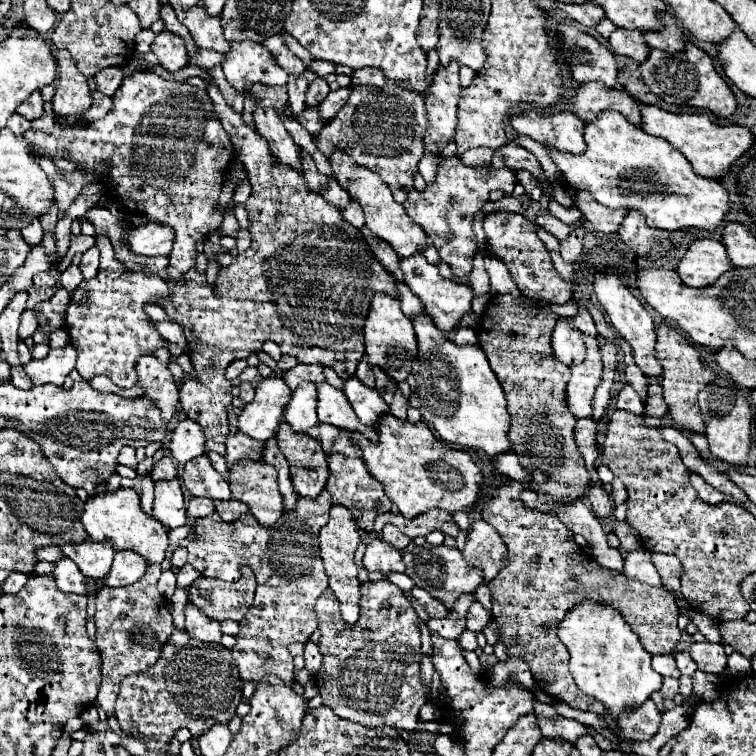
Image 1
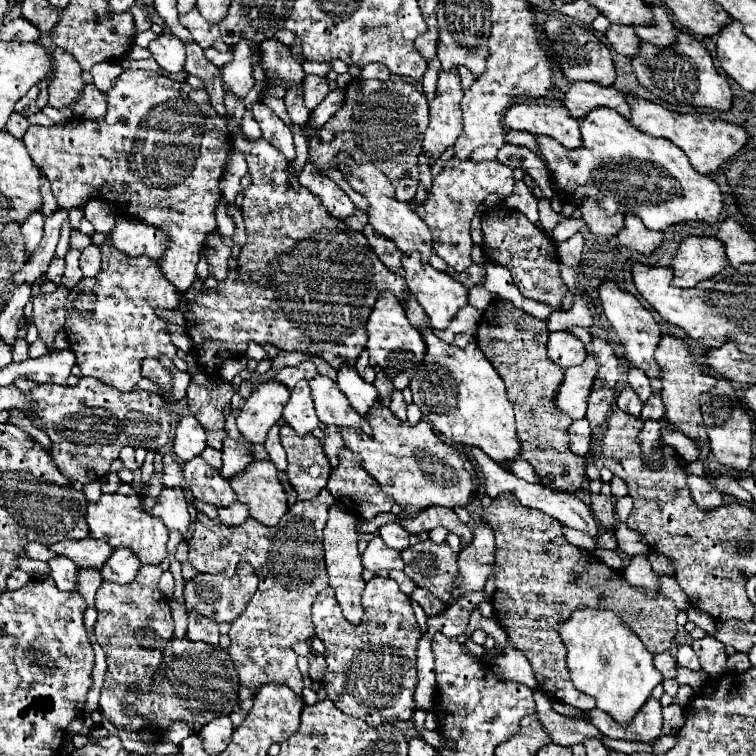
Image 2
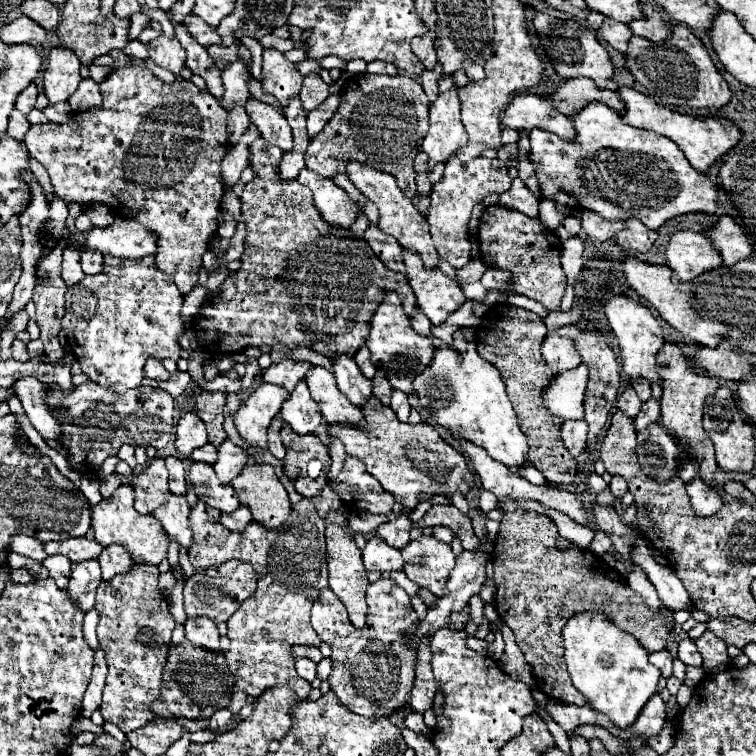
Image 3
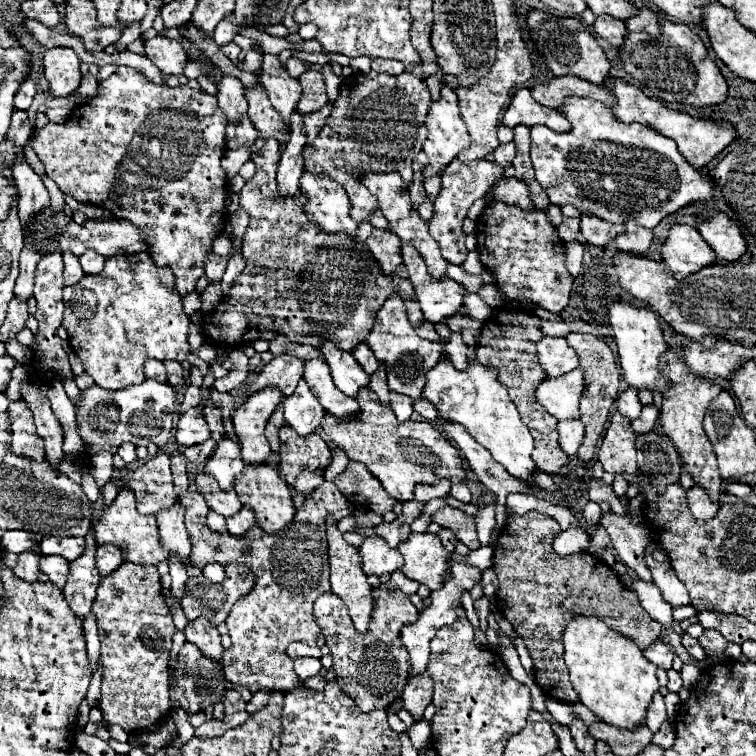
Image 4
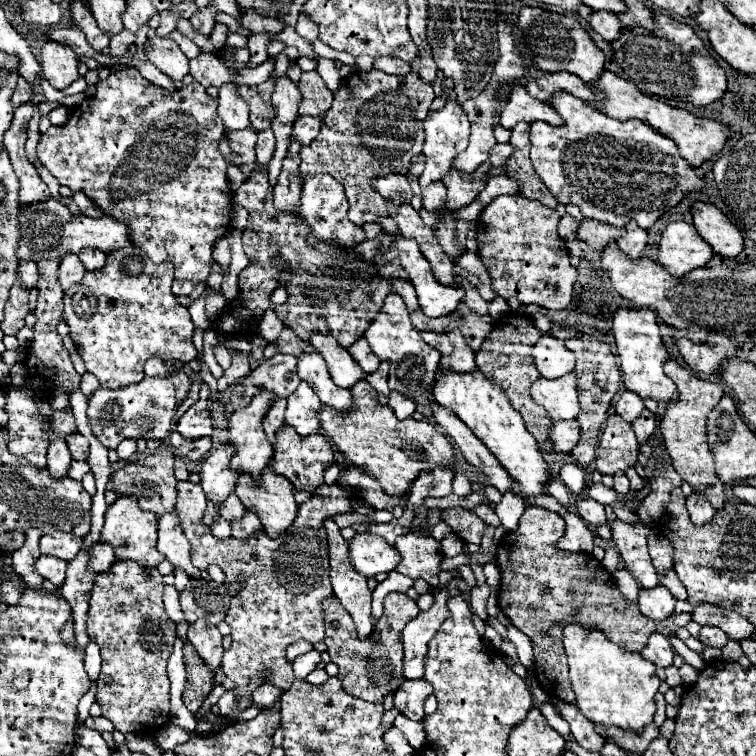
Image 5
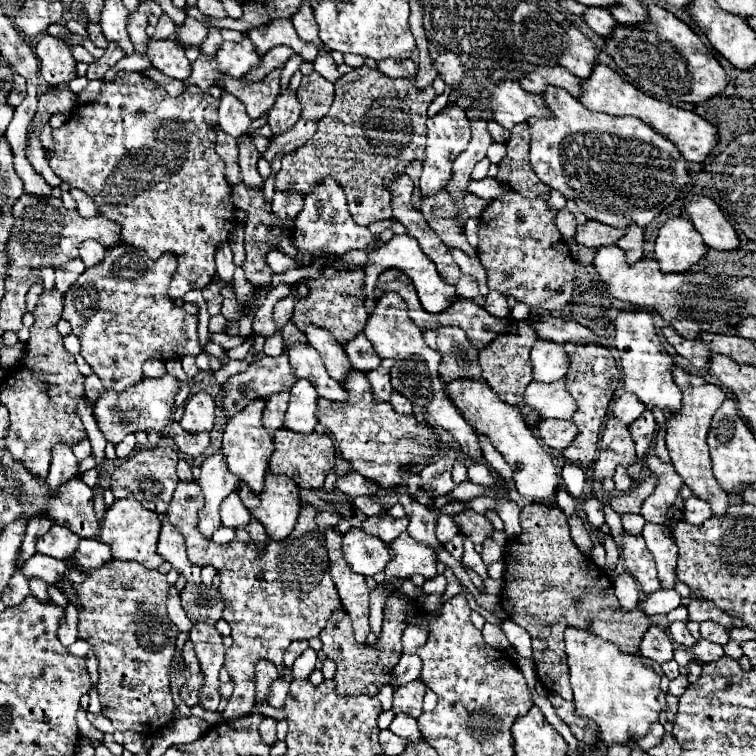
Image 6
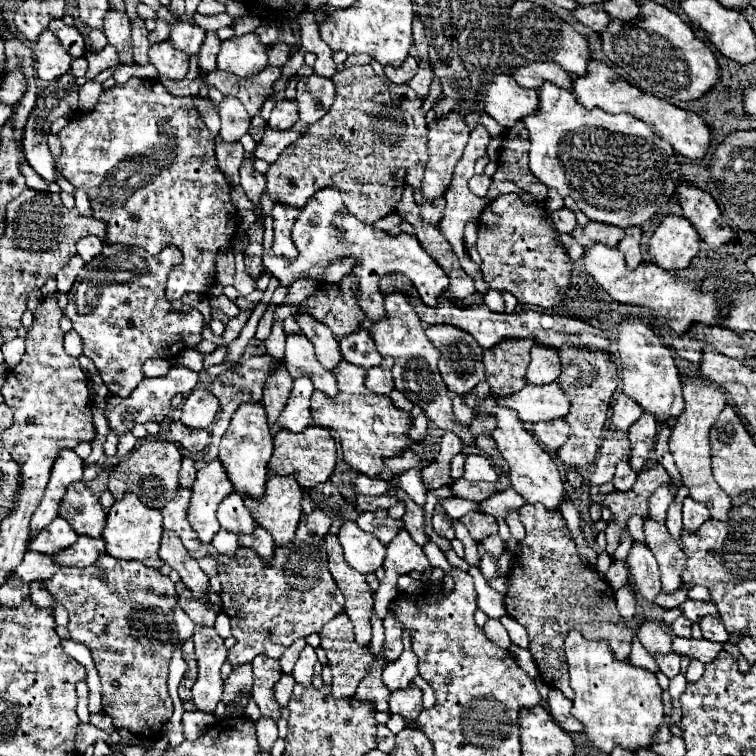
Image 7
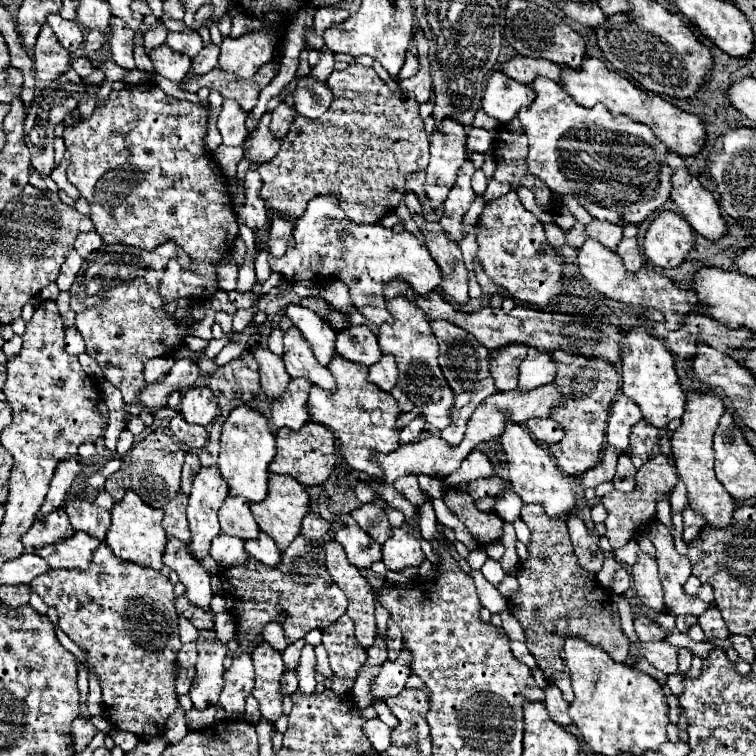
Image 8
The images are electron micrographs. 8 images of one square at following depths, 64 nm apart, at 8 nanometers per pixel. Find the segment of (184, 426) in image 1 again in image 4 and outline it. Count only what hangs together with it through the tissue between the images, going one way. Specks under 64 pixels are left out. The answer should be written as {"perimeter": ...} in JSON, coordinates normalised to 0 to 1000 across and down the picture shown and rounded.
{"perimeter":[[[257,537],[238,550],[235,566],[233,566],[233,582],[238,587],[254,590],[275,579],[278,579],[278,571],[275,571],[275,558],[267,550],[267,537]]]}

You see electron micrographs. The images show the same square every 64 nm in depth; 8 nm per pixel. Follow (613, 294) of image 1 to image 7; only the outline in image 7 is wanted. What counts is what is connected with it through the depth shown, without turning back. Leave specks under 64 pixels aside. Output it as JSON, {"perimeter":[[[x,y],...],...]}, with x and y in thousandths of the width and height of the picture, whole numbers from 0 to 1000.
{"perimeter":[[[831,421],[823,423],[817,434],[817,466],[823,479],[823,519],[839,526],[854,548],[862,548],[868,558],[881,558],[886,553],[897,553],[905,540],[902,526],[902,505],[897,497],[897,487],[884,466],[876,458],[860,434],[860,429],[849,421]]]}

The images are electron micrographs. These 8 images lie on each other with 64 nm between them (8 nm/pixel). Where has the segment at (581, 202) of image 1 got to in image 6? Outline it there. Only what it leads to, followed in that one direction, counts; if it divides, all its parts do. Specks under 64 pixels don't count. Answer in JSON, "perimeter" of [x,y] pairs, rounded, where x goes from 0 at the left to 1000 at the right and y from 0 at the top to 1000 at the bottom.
{"perimeter":[[[778,291],[775,296],[765,299],[759,317],[765,323],[778,325],[778,328],[791,328],[791,325],[815,323],[815,317],[820,317],[820,312],[825,312],[825,304],[810,302],[810,299],[786,294],[786,291]]]}

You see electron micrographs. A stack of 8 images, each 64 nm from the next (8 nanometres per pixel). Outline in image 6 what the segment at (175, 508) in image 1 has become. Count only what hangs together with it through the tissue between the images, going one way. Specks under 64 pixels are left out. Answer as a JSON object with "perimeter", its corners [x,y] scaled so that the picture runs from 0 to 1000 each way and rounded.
{"perimeter":[[[214,688],[214,704],[209,717],[209,733],[235,754],[249,772],[267,772],[265,767],[265,749],[257,749],[246,735],[246,722],[241,706],[222,690]]]}

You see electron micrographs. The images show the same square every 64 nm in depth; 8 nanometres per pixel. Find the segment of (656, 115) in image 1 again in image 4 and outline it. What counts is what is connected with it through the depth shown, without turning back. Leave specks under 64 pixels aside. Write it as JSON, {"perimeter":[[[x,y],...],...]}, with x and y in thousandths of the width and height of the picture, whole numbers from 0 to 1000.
{"perimeter":[[[812,103],[810,111],[810,124],[815,127],[815,138],[810,146],[810,151],[820,159],[820,161],[847,161],[852,167],[860,167],[862,172],[889,183],[897,190],[899,204],[910,212],[910,217],[915,217],[918,222],[929,222],[934,220],[947,204],[952,204],[968,185],[971,185],[971,169],[966,161],[947,161],[947,159],[931,159],[931,156],[918,156],[913,151],[897,148],[897,146],[886,146],[881,143],[873,132],[868,130],[857,130],[847,116]]]}

